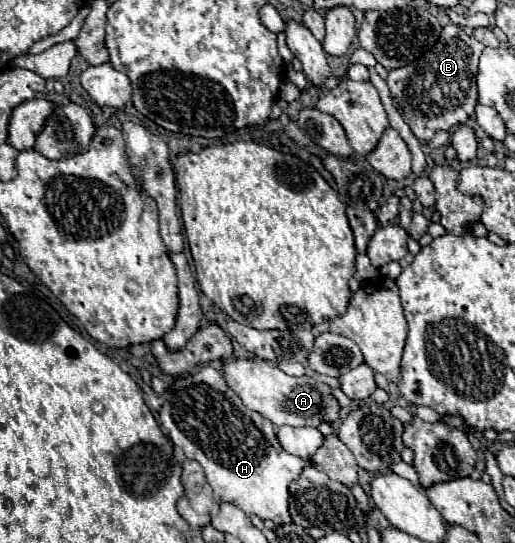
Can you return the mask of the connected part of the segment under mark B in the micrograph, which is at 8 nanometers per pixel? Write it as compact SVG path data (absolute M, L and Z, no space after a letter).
M447 24L441 30L441 38L433 50L411 62L409 66L389 70L387 84L391 90L393 106L401 112L419 140L431 140L437 130L451 130L453 126L465 124L475 114L477 104L477 64L483 52L483 44L469 36L461 26Z

